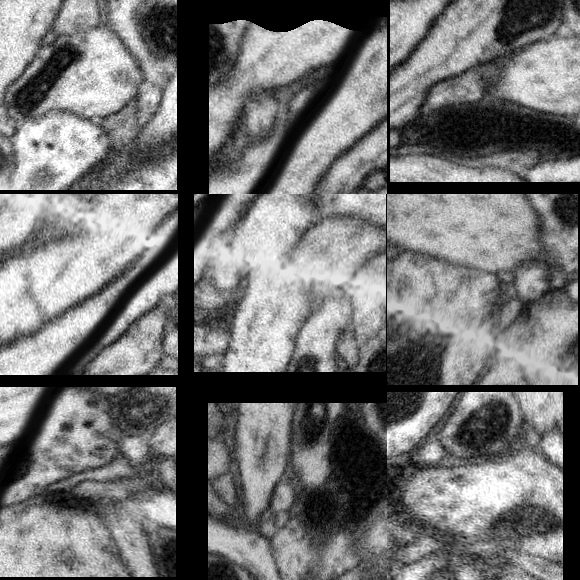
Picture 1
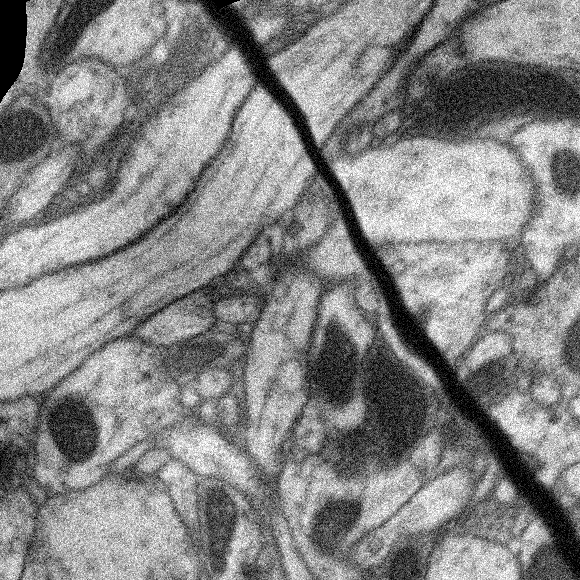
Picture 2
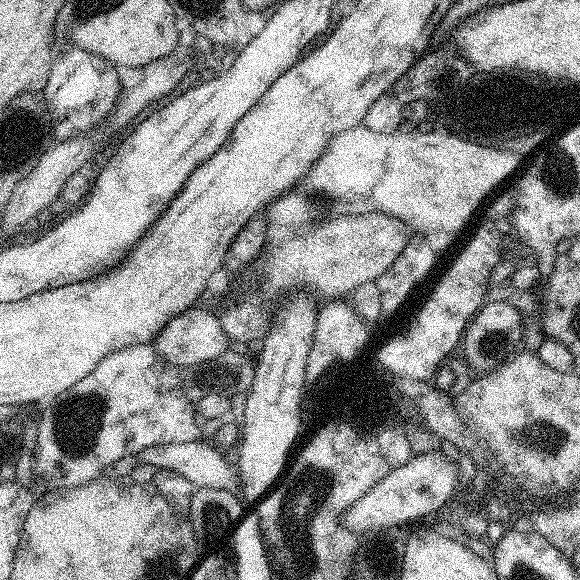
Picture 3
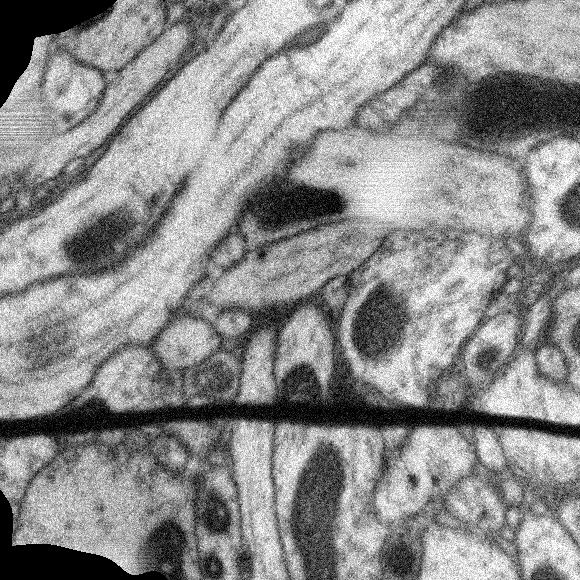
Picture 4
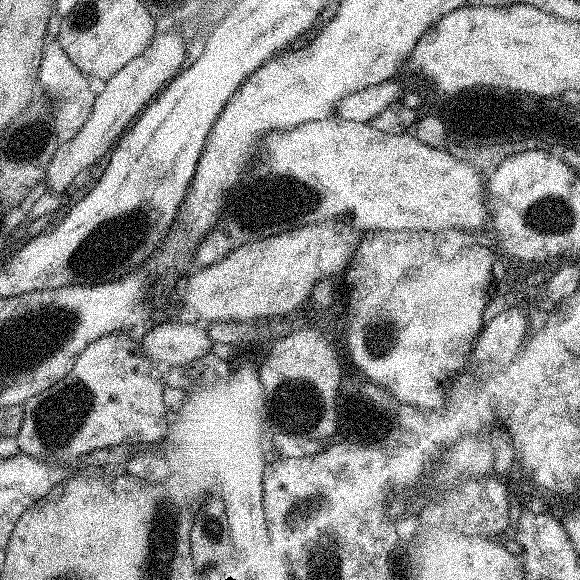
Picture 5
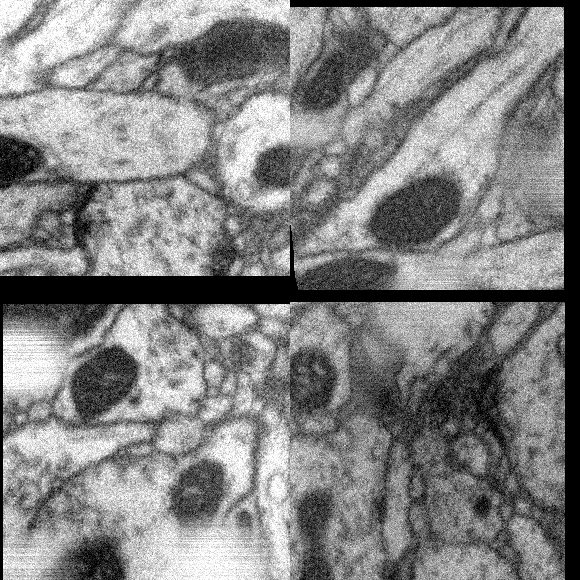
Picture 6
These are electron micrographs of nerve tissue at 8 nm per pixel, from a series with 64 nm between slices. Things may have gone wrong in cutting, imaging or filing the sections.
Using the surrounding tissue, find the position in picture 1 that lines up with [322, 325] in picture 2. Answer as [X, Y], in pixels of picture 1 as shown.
[293, 365]

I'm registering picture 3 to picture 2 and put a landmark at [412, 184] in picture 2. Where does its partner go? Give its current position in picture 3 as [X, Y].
[452, 176]

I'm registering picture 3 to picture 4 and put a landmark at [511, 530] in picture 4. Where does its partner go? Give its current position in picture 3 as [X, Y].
[494, 540]

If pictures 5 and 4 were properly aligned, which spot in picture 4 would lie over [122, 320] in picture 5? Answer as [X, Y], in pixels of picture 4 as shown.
[136, 323]

